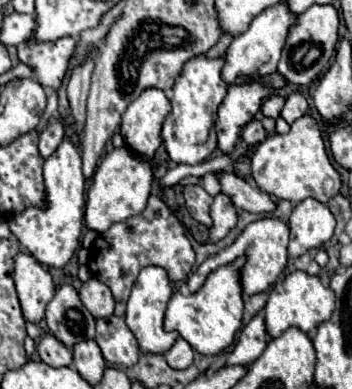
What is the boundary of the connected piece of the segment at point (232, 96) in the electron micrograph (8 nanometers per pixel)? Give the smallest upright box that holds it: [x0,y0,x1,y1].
[215,72,285,154]

